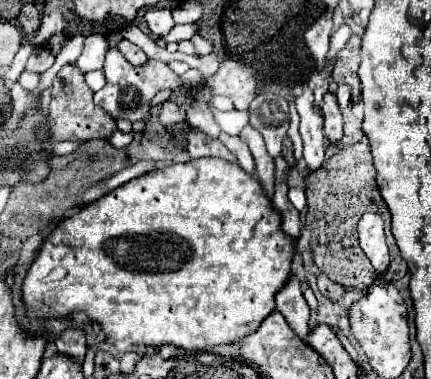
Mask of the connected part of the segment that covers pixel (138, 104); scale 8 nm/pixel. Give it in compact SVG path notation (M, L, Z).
M112 47L106 55L106 63L104 63L104 73L106 73L106 85L94 93L94 103L98 107L102 107L104 111L108 111L114 119L122 117L128 119L132 123L136 121L150 121L152 113L150 113L150 101L152 97L162 91L162 89L176 89L182 85L180 77L168 67L168 63L162 61L154 61L148 59L144 65L134 67L128 63L128 59L118 51L118 47Z

